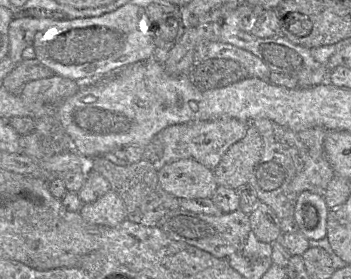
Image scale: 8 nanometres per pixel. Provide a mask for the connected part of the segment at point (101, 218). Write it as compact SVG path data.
M112 189L94 202L83 203L80 215L90 225L116 227L127 219L123 199Z

